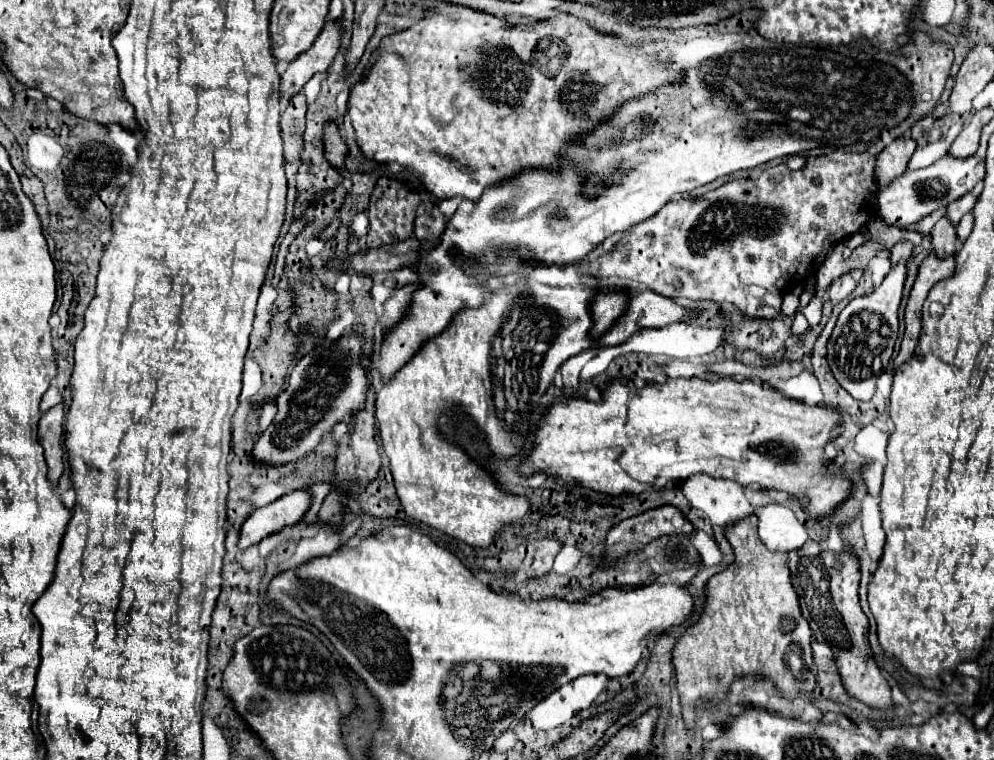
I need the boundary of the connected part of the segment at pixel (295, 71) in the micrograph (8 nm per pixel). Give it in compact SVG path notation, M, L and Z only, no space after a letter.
M327 21L323 31L317 35L315 43L309 51L301 53L295 61L289 63L287 71L281 75L279 93L287 95L289 99L295 97L301 87L315 75L329 69L333 63L335 53L339 51L339 39L341 39L341 25L339 21Z

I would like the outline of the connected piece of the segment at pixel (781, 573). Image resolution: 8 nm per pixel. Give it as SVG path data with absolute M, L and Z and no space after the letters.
M755 513L747 519L739 519L729 529L725 529L725 537L733 547L735 561L727 565L725 571L713 575L705 585L707 603L699 615L699 621L691 625L679 639L673 649L673 667L681 697L683 719L687 727L695 725L695 701L723 701L727 695L727 687L731 685L735 675L753 675L761 673L771 679L777 689L793 699L799 693L811 693L815 687L815 675L809 671L809 663L813 663L813 651L809 645L811 629L807 619L801 615L797 593L791 585L791 575L787 567L787 553L769 551L759 535L757 535L757 517Z

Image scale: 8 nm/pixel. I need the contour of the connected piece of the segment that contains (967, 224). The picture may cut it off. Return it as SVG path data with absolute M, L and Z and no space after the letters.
M967 213L967 215L959 221L959 225L957 225L957 237L959 237L961 241L965 241L965 239L969 237L971 229L973 229L973 215Z

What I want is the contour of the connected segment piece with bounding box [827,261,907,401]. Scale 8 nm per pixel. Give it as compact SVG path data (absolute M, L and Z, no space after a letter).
M907 261L891 267L883 283L867 297L857 297L841 311L827 343L827 361L839 385L855 399L869 401L875 393L875 381L885 371L899 333L899 303L907 277Z

